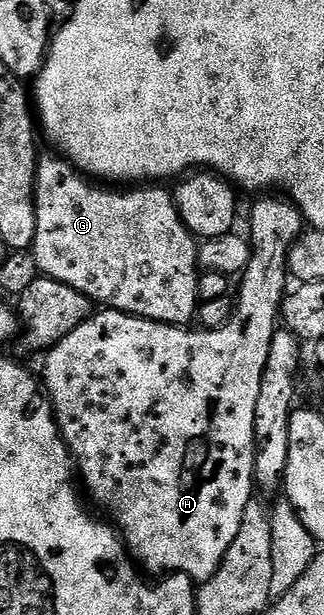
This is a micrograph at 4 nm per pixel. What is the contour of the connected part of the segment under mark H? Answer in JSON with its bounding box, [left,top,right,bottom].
[43,197,303,585]

